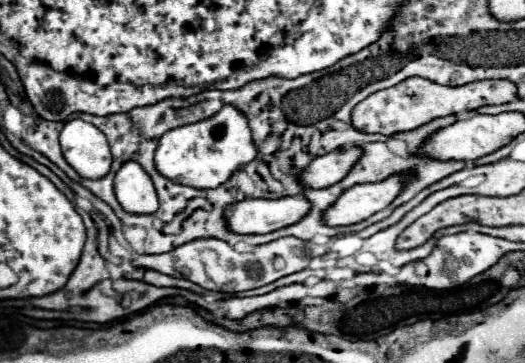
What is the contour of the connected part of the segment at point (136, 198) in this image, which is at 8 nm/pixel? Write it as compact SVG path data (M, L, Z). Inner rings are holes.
M125 162L115 174L115 194L131 214L153 214L159 208L151 176L137 162Z

